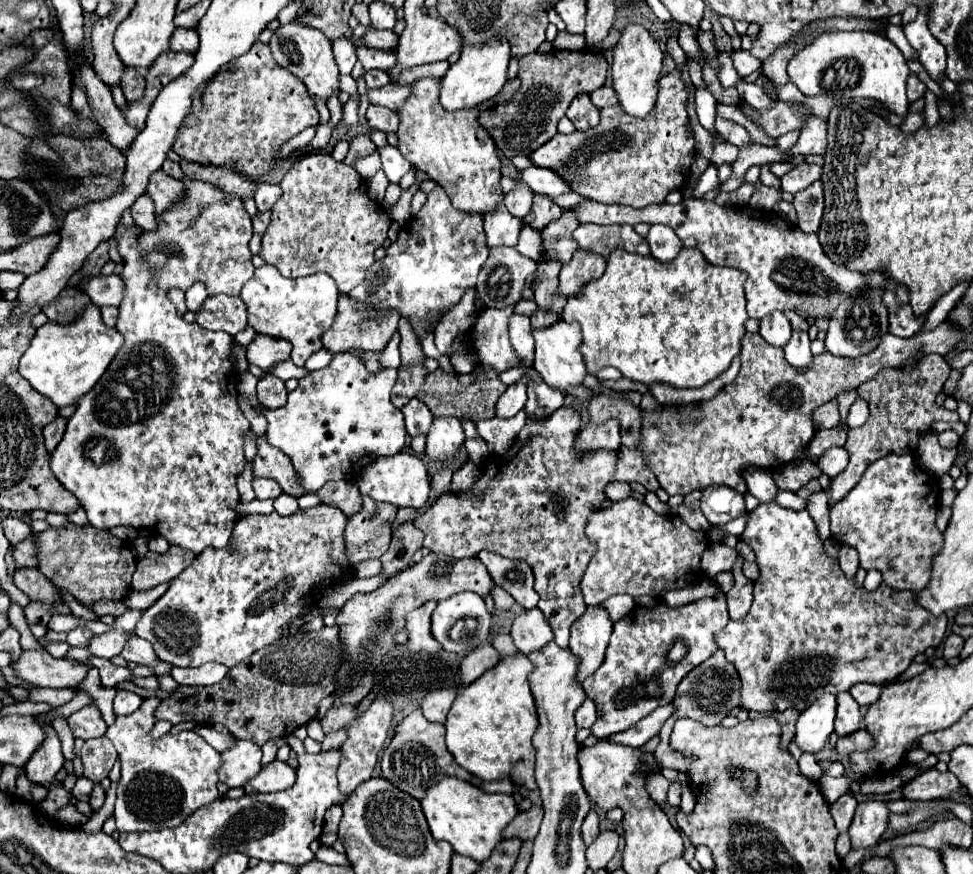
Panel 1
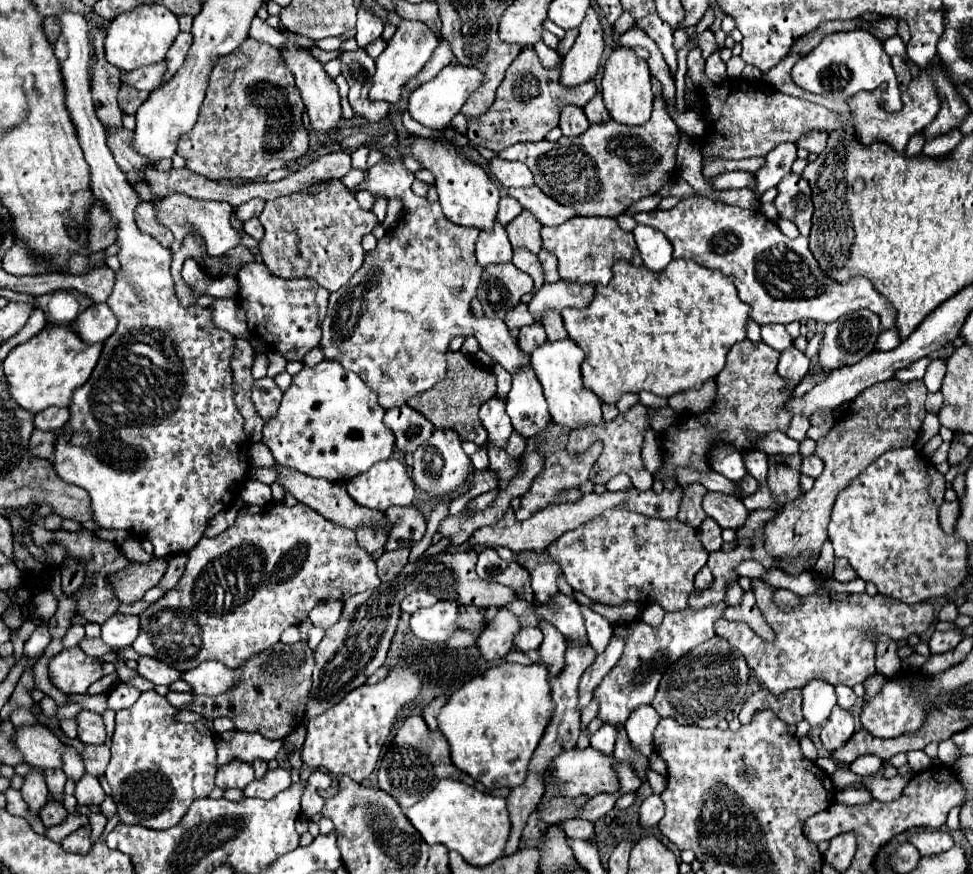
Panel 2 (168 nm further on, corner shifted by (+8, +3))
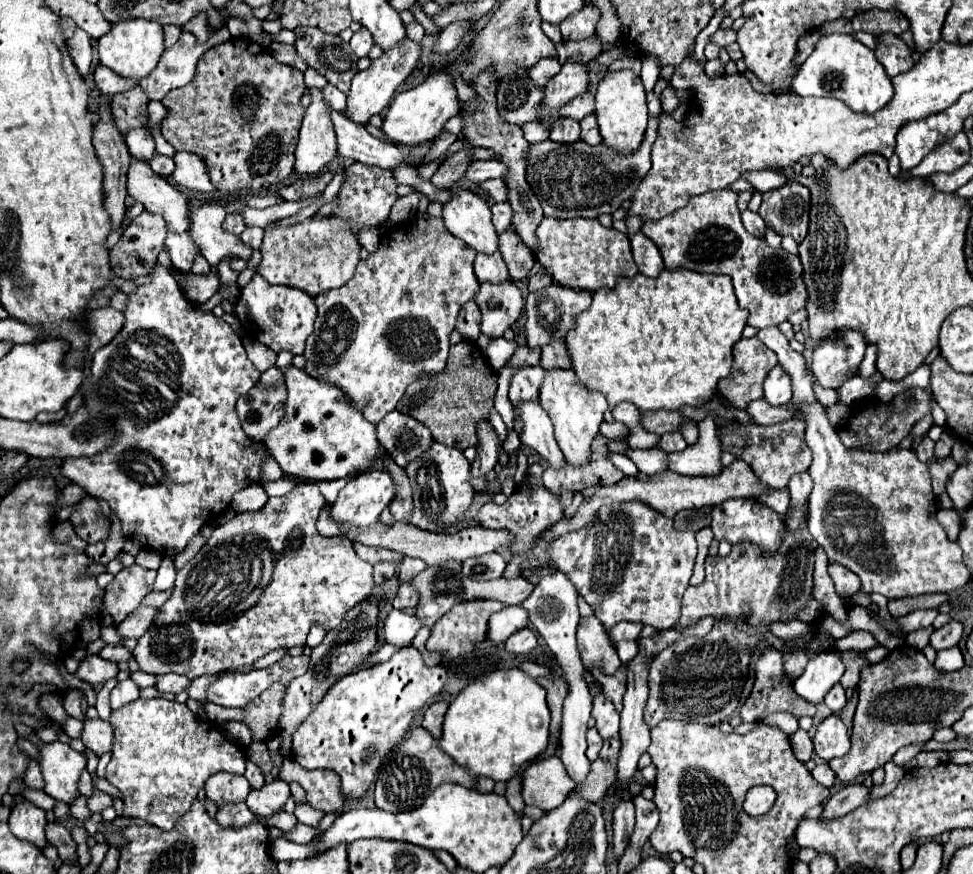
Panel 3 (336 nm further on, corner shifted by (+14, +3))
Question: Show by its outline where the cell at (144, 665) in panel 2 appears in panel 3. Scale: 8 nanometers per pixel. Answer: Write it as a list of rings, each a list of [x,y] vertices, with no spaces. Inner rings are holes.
[[[157,676],[159,684],[157,684],[157,690],[161,692],[171,692],[171,694],[179,694],[179,692],[185,692],[191,684],[189,678],[185,676]]]

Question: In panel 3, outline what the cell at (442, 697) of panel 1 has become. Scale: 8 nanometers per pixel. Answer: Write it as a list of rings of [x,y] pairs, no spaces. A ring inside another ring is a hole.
[[[437,700],[425,710],[425,716],[423,716],[425,730],[429,730],[437,740],[441,738],[441,726],[443,726],[443,718],[445,718],[447,708],[449,708],[449,704],[445,700]]]

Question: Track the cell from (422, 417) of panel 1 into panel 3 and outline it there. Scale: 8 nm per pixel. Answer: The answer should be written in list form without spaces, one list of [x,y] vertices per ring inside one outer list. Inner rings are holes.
[[[397,410],[389,412],[377,424],[377,440],[401,468],[423,456],[423,452],[433,444],[433,436],[427,426]]]

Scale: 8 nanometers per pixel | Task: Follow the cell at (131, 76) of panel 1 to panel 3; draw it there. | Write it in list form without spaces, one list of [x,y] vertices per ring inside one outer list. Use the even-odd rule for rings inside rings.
[[[135,86],[127,92],[113,96],[111,112],[113,112],[113,120],[123,136],[131,128],[141,128],[147,124],[147,104],[149,104],[149,98],[141,90],[141,86]]]

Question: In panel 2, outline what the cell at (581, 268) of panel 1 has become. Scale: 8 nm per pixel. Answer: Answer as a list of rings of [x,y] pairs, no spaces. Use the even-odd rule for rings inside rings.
[[[547,282],[543,284],[529,302],[529,312],[535,320],[541,320],[543,312],[549,308],[563,310],[563,308],[583,308],[591,302],[595,288],[591,284],[579,284],[579,282]]]

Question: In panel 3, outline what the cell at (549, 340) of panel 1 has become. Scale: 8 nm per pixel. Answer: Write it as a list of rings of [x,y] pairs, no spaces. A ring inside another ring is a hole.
[[[557,370],[557,372],[547,372],[545,376],[545,384],[541,386],[541,406],[553,422],[555,438],[565,454],[567,464],[575,468],[585,466],[591,460],[591,442],[599,432],[599,424],[603,422],[603,412],[607,410],[605,396],[601,392],[583,388],[575,372]]]

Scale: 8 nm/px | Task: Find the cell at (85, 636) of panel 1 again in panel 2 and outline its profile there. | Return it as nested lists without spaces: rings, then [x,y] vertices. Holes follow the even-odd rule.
[[[87,636],[79,642],[79,648],[81,648],[87,656],[101,656],[101,654],[113,652],[111,648],[105,648],[105,644],[101,642],[101,638],[87,638]]]

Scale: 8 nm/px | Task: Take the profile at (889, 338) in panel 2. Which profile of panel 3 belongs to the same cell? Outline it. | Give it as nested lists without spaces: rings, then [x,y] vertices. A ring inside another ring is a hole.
[[[867,346],[865,358],[863,358],[861,366],[859,366],[859,376],[863,376],[863,378],[871,378],[871,376],[875,374],[875,352],[877,352],[877,348]]]

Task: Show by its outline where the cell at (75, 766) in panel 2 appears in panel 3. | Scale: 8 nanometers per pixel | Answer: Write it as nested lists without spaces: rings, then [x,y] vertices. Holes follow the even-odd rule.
[[[83,770],[81,780],[79,780],[79,792],[81,792],[85,798],[89,798],[89,794],[93,794],[93,790],[95,790],[95,784],[93,784],[93,780],[91,780],[89,772],[87,772],[87,770]]]

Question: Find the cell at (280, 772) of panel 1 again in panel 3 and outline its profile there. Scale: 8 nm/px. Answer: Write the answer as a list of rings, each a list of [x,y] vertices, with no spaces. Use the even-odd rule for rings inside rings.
[[[273,780],[265,784],[261,790],[251,790],[247,796],[247,806],[253,814],[261,818],[269,818],[281,812],[289,798],[289,786],[283,780]]]

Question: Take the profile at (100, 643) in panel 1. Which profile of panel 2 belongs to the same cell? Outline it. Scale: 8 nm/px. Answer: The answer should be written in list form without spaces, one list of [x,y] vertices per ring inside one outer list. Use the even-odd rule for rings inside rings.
[[[115,614],[101,626],[101,640],[113,650],[131,646],[137,634],[139,634],[139,618],[137,616]]]

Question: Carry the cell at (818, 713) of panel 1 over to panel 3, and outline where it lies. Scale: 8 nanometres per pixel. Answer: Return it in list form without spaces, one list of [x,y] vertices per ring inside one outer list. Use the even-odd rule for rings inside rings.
[[[821,652],[809,660],[805,672],[795,680],[793,688],[801,698],[809,700],[811,704],[821,704],[825,692],[829,692],[829,688],[841,680],[843,672],[845,666],[839,652]]]

